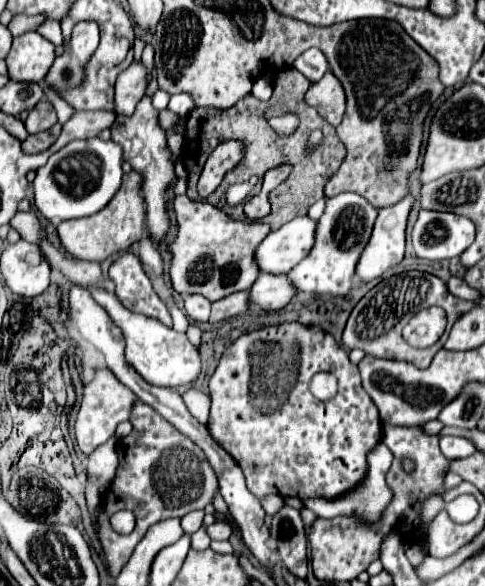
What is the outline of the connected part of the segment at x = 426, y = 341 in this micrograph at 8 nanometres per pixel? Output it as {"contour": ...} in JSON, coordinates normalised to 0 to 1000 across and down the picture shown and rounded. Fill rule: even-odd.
{"contour":[[[876,526],[860,532],[835,556],[835,584],[852,594],[897,587],[918,567],[918,536],[909,526]]]}

